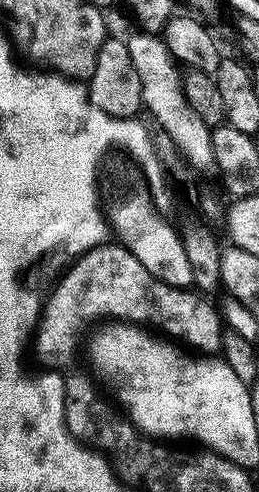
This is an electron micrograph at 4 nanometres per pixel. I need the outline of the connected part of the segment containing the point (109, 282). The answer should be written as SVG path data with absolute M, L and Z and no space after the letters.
M112 243L96 245L70 265L73 266L62 275L61 282L44 302L41 320L35 331L37 353L47 364L44 366L56 366L53 364L64 353L76 347L85 328L100 317L118 317L117 321L121 323L162 329L166 338L186 341L190 350L201 355L213 355L211 353L216 354L220 350L223 317L218 306L213 306L208 296L192 288L176 289L155 279L155 275L151 275L151 271L135 259L132 248L125 246L124 249Z

